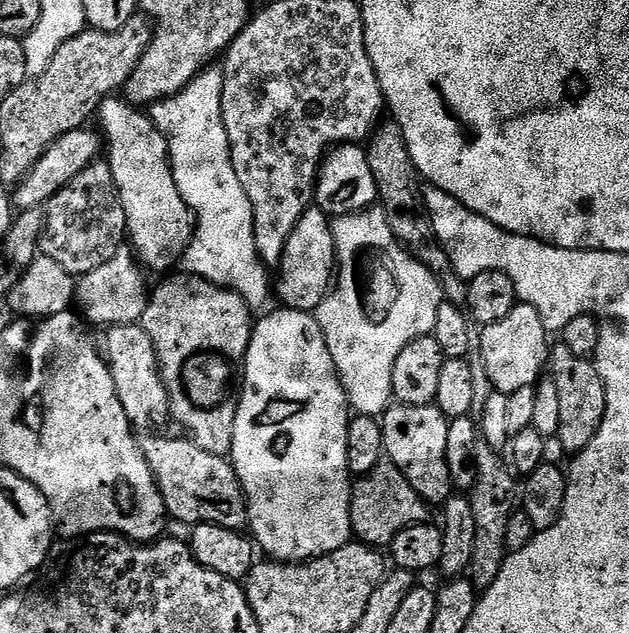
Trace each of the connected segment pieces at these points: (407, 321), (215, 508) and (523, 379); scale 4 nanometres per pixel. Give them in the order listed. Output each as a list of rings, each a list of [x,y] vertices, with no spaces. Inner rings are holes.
[[[369,210],[366,212],[355,212],[349,216],[338,216],[332,220],[332,233],[336,239],[336,263],[338,265],[338,275],[334,280],[334,287],[329,291],[328,297],[316,307],[315,317],[322,334],[326,338],[326,346],[330,350],[330,358],[334,358],[336,373],[340,375],[340,381],[344,387],[344,393],[348,396],[348,402],[353,413],[361,416],[371,416],[375,418],[383,417],[393,403],[392,394],[392,371],[394,362],[402,350],[414,338],[419,336],[430,336],[434,330],[434,318],[438,318],[438,306],[445,303],[444,285],[441,277],[432,273],[426,265],[416,259],[411,252],[407,251],[403,244],[396,239],[394,230],[390,228],[390,222],[386,218],[383,210]],[[370,246],[374,251],[380,251],[394,258],[395,269],[400,275],[402,285],[402,298],[396,304],[395,310],[389,316],[384,325],[374,328],[367,324],[364,316],[361,316],[360,307],[357,305],[356,288],[353,288],[352,279],[352,258],[360,247]]]
[[[152,434],[139,437],[140,449],[156,479],[164,499],[165,513],[169,517],[181,519],[193,526],[226,526],[235,532],[249,527],[244,488],[231,459],[210,454],[210,450],[202,450],[202,446],[198,446],[191,438],[179,440],[176,436],[148,435]]]
[[[517,302],[502,322],[483,325],[478,332],[478,354],[484,363],[488,382],[497,392],[533,387],[545,375],[550,351],[550,330],[534,306]]]

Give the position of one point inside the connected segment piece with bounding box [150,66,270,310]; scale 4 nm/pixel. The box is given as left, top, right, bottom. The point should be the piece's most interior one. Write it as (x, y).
(222, 250)

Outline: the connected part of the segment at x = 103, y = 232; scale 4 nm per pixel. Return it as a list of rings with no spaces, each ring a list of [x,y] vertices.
[[[106,162],[91,164],[86,170],[82,170],[82,174],[78,174],[78,178],[74,178],[74,182],[55,192],[43,209],[43,214],[44,233],[40,239],[40,252],[54,258],[54,262],[58,262],[58,266],[62,266],[62,270],[69,272],[73,278],[90,274],[90,270],[98,270],[102,262],[110,262],[110,258],[114,258],[114,254],[125,247],[128,234],[126,210],[120,201],[114,174]]]

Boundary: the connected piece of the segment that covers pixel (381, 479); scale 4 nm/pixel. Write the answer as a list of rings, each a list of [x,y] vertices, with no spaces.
[[[384,458],[365,476],[359,477],[352,486],[352,501],[350,502],[350,522],[352,535],[359,543],[369,546],[391,545],[395,536],[406,526],[423,524],[429,519],[429,505],[406,482],[402,470],[394,466],[392,461]]]

